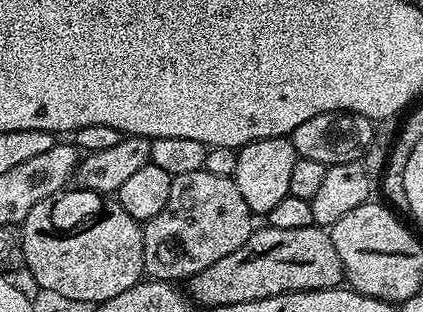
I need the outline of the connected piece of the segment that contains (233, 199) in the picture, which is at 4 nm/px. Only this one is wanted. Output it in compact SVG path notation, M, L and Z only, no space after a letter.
M203 168L173 178L167 207L143 225L144 276L154 281L188 282L197 273L207 271L211 263L219 263L219 259L243 247L255 228L253 221L255 214L239 195L232 177L211 175Z

